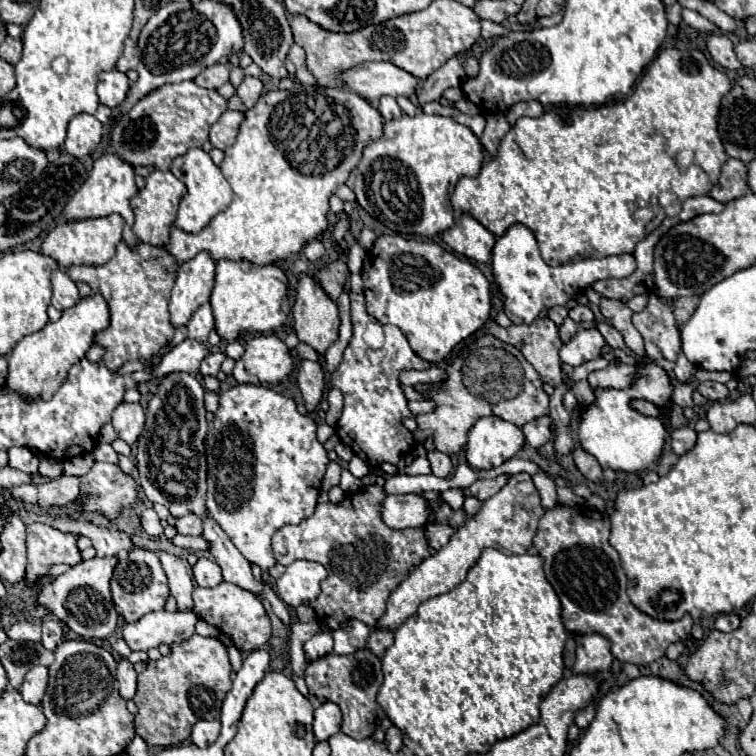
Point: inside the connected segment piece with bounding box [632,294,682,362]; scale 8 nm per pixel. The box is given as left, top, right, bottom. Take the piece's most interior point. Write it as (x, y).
(656, 323)

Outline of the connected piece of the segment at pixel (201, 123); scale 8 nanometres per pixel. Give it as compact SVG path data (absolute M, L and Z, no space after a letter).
M192 80L164 84L138 100L126 114L118 116L110 130L110 150L134 168L146 166L166 172L174 158L208 140L212 124L218 122L226 108L226 100L216 90L200 88Z

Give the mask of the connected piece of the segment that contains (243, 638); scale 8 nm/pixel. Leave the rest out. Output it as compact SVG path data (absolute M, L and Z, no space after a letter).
M222 582L214 588L196 588L192 592L192 598L194 598L192 612L200 620L218 628L222 634L230 636L230 640L234 642L234 646L240 652L254 652L270 640L270 636L272 636L270 618L262 606L262 600L256 598L254 594L250 594L248 590L242 590L240 586L234 586L230 582Z

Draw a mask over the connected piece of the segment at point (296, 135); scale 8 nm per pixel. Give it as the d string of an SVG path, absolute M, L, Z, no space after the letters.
M296 84L292 90L272 90L262 94L246 112L236 144L224 150L226 158L220 168L234 190L230 206L216 214L198 234L190 234L174 226L166 246L168 252L182 264L204 250L214 260L246 260L256 266L268 266L298 254L306 242L326 230L326 214L330 210L328 198L340 184L346 182L352 168L360 162L362 150L370 142L382 138L382 126L382 114L362 96L346 88Z

